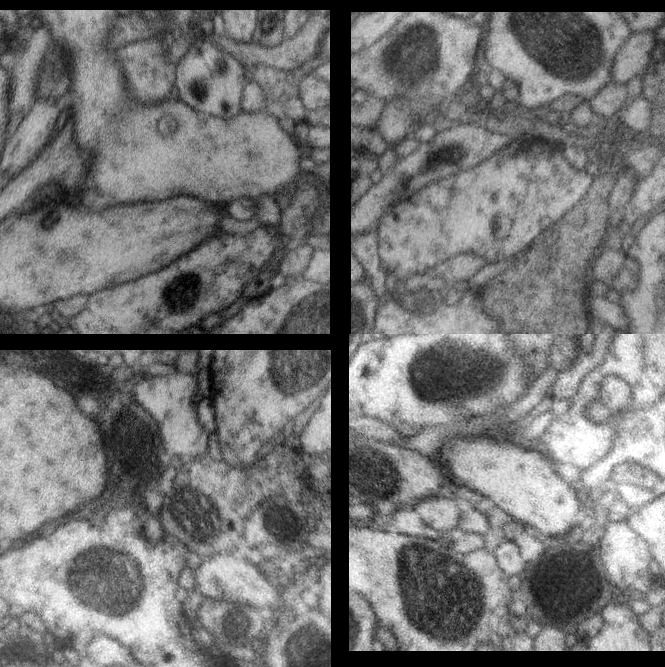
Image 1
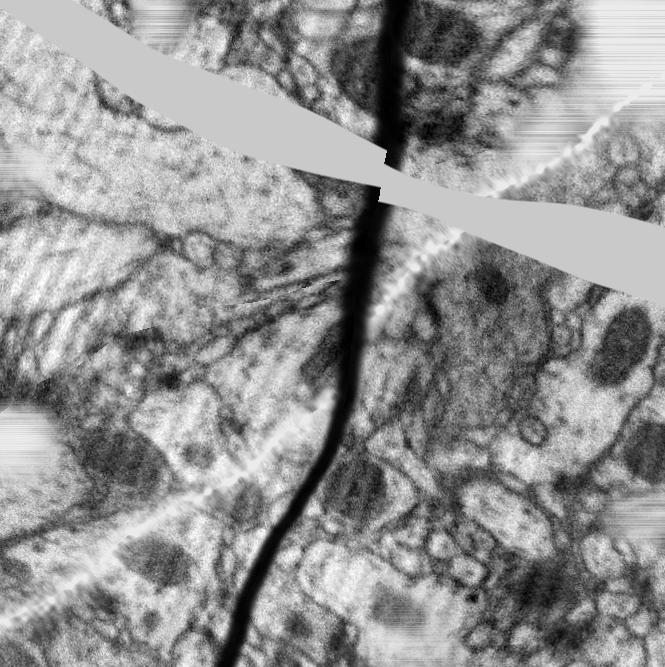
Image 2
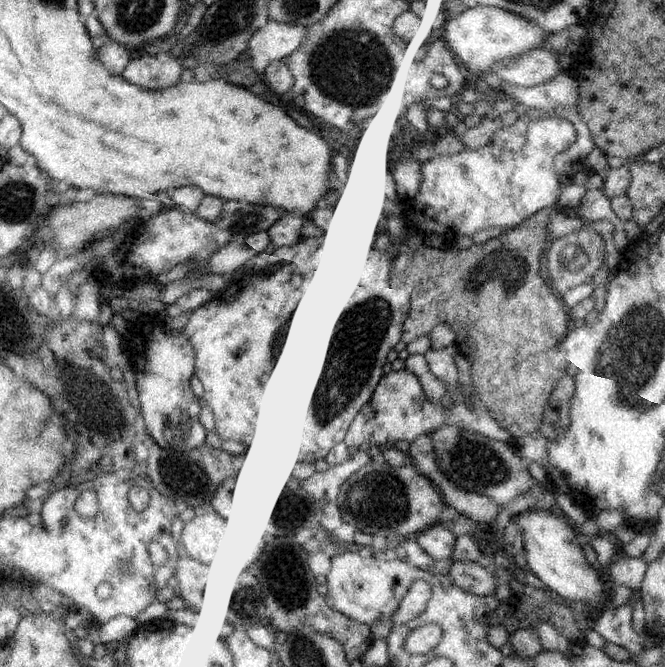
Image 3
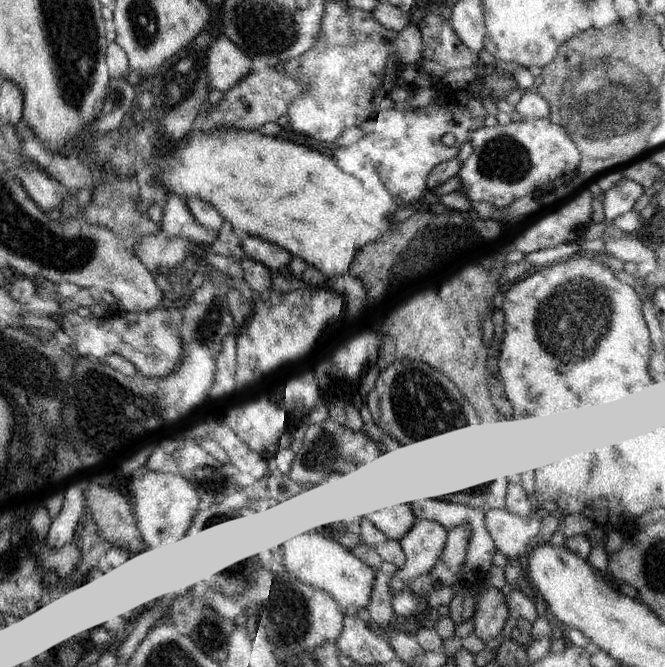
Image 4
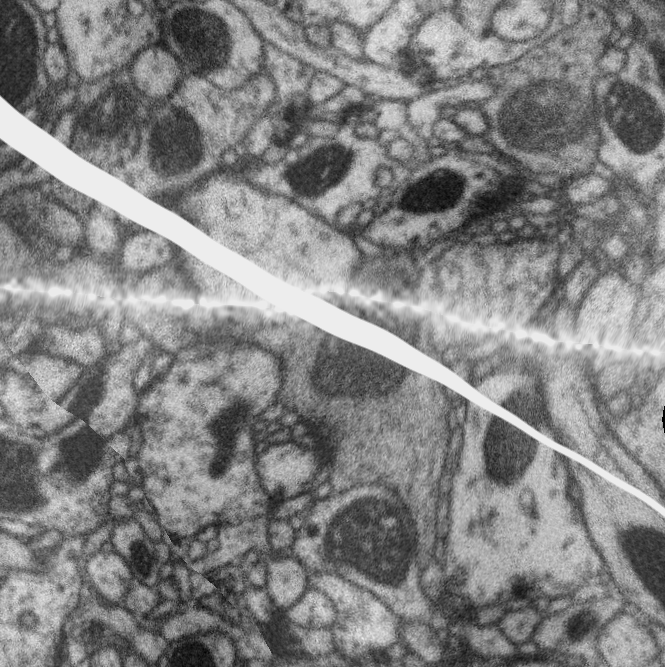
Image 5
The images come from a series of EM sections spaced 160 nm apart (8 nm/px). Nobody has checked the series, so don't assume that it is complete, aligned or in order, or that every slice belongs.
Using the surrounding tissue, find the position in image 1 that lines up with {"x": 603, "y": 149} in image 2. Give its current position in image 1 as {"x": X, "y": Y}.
{"x": 598, "y": 188}

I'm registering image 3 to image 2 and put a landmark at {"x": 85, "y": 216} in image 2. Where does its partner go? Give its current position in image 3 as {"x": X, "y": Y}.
{"x": 96, "y": 193}

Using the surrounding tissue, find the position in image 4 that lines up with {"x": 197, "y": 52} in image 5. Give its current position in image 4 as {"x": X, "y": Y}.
{"x": 245, "y": 38}

